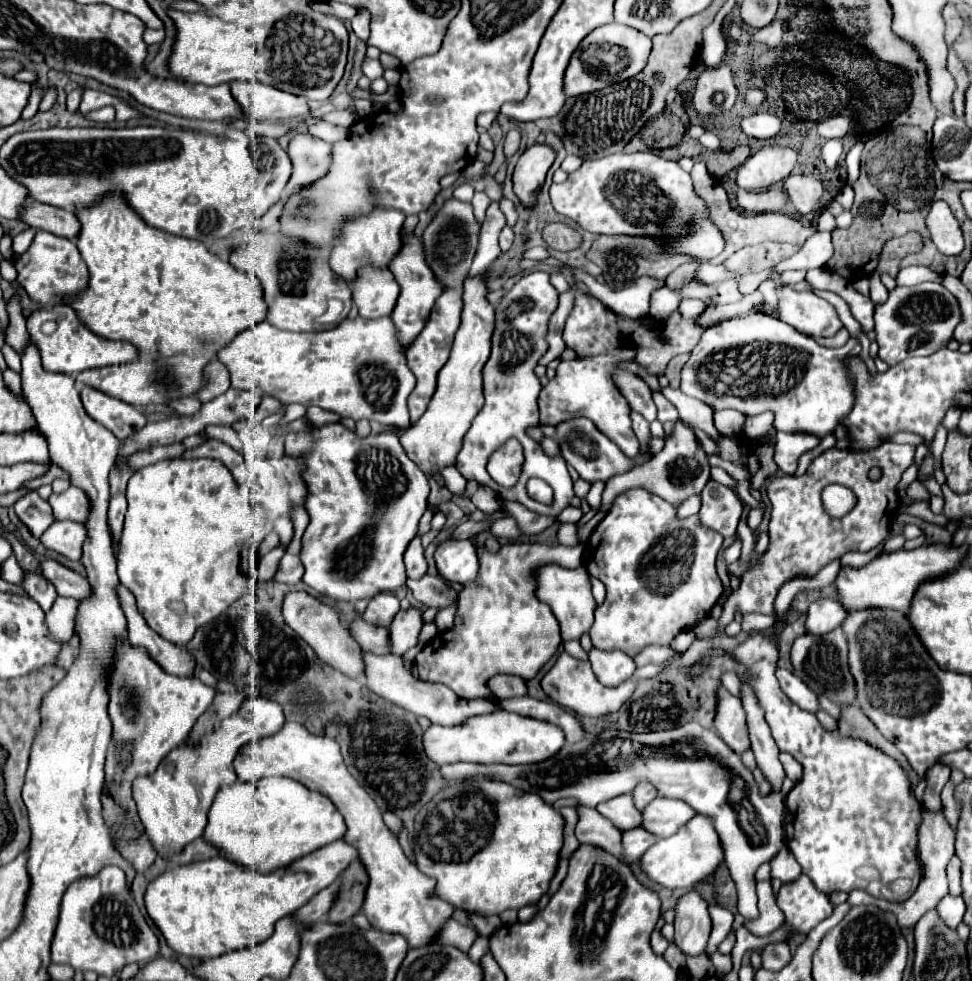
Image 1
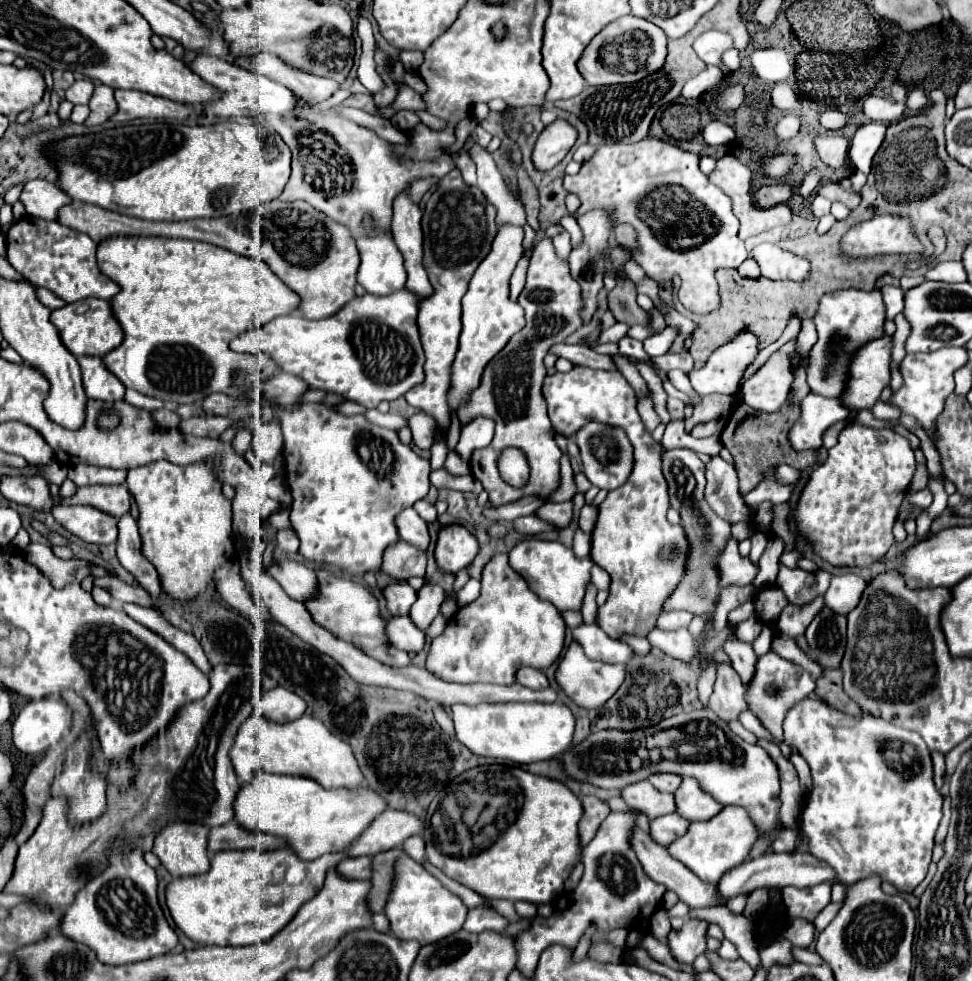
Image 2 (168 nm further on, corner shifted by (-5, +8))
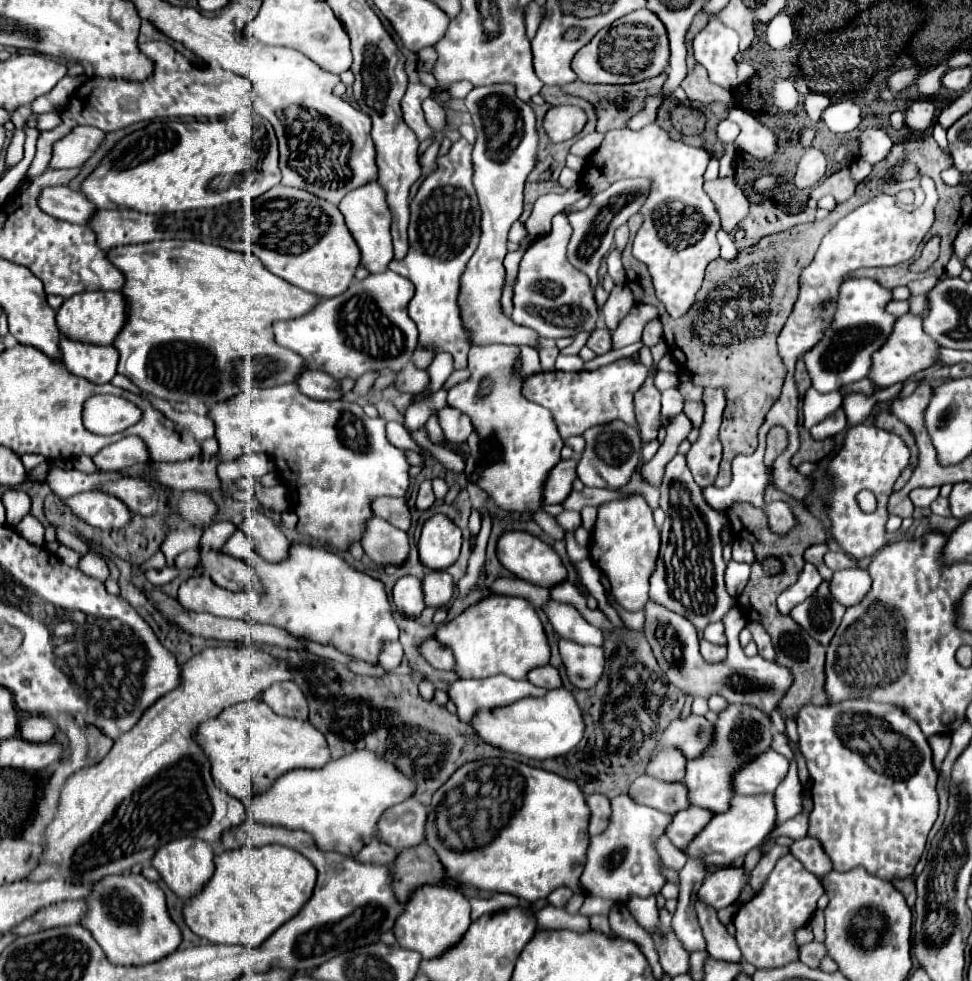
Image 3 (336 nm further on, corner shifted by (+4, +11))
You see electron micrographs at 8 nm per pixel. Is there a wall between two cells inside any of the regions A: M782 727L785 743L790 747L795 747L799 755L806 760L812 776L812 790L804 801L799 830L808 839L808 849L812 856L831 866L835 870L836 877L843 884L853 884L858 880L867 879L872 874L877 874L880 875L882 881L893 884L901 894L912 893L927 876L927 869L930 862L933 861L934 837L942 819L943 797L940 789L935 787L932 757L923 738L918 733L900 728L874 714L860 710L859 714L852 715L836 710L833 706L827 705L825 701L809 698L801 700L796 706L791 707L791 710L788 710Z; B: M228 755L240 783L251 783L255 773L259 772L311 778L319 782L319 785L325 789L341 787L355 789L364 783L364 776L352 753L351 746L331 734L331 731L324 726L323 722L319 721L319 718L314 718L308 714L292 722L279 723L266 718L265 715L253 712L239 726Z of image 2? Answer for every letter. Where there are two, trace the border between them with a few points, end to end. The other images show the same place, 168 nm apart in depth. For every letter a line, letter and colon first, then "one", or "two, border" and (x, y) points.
A: one
B: one

